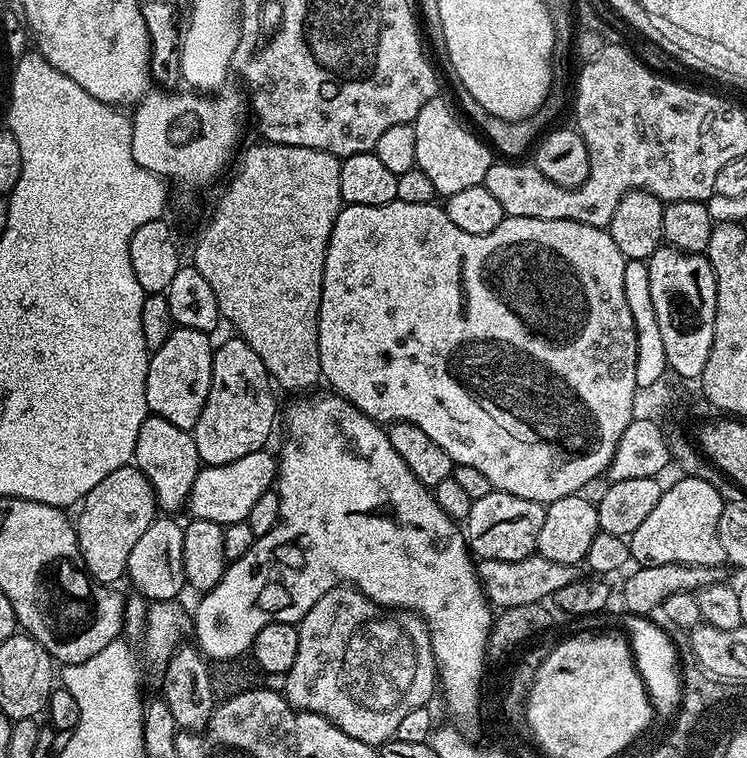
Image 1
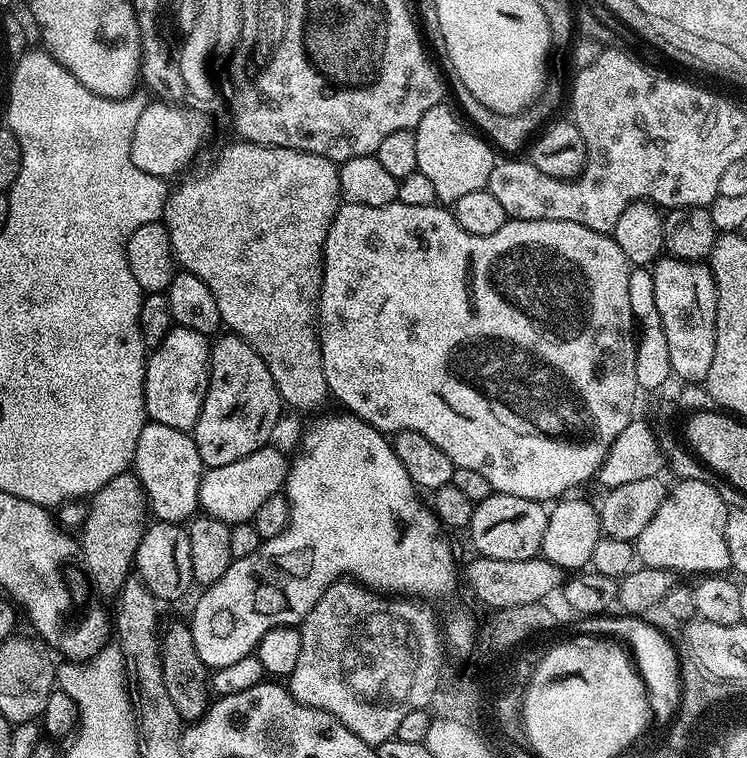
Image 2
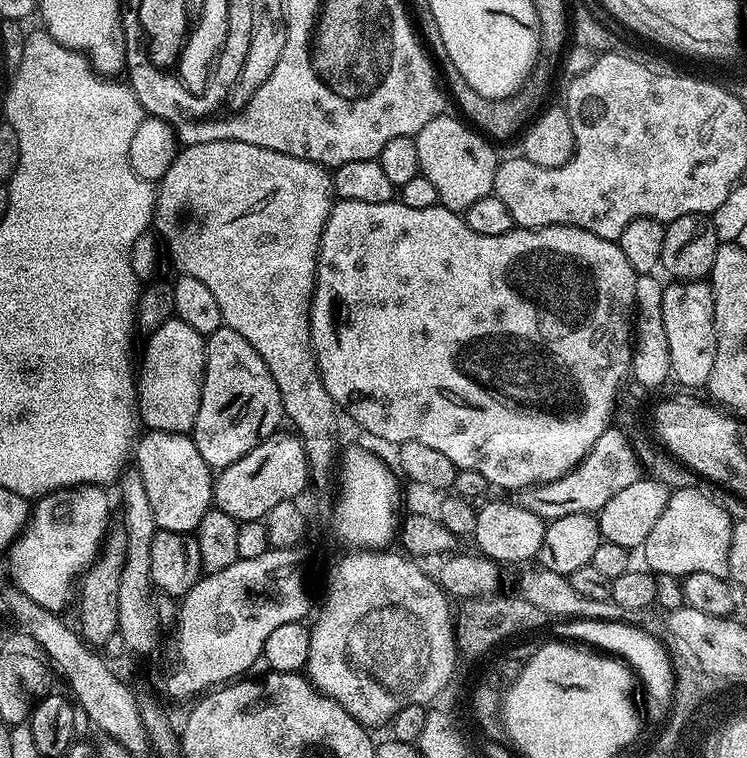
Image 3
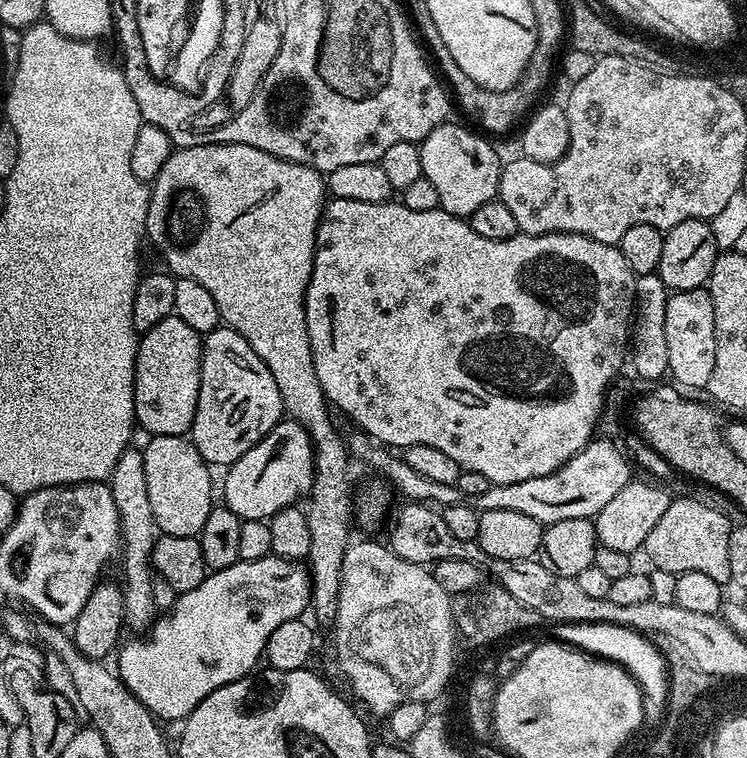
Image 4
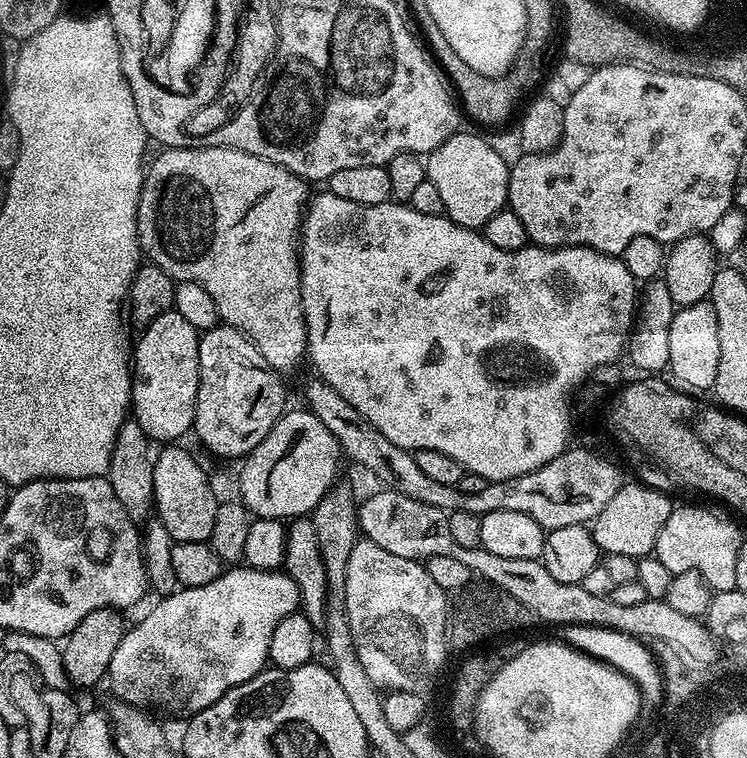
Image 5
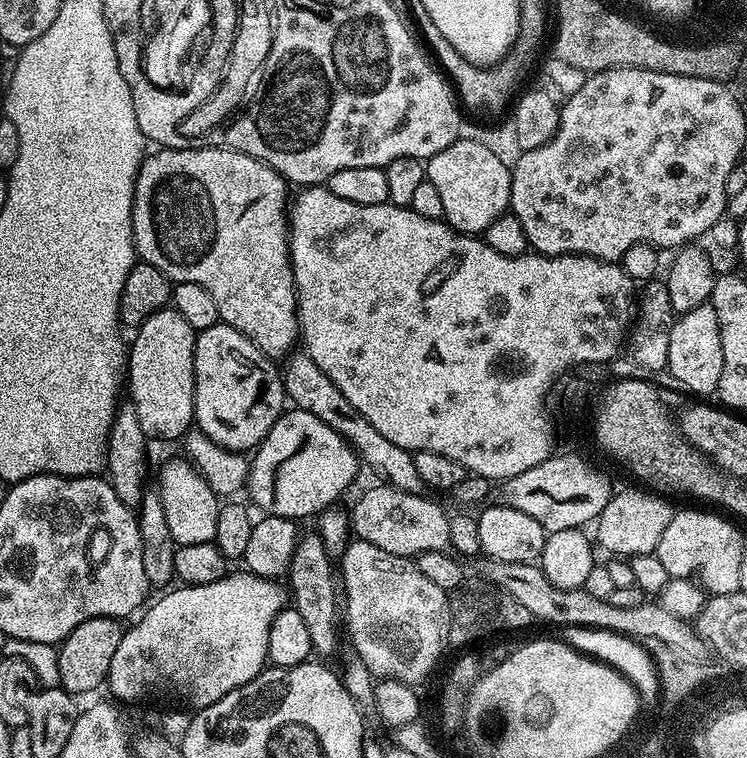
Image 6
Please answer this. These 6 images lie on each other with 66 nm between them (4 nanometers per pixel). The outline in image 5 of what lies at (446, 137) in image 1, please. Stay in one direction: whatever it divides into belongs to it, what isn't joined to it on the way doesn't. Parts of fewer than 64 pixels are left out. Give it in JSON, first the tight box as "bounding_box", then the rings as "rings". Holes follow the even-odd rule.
{"bounding_box":[426,130,509,230],"rings":[[[457,130],[453,136],[446,138],[444,142],[433,152],[426,156],[426,179],[434,182],[438,194],[442,197],[444,215],[453,220],[458,226],[473,230],[483,229],[484,224],[498,214],[508,203],[508,170],[509,161],[504,161],[486,141],[472,132]]]}

